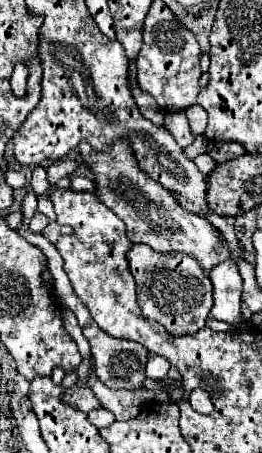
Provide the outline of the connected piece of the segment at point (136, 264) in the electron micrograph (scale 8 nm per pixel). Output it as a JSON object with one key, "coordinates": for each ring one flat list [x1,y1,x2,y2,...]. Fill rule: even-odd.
{"coordinates":[[134,244,134,248,128,252,128,264,136,280,138,306,144,318,162,324,172,336,196,334,200,328,204,328,212,308,212,282,196,260,180,254,160,256,146,244]]}

